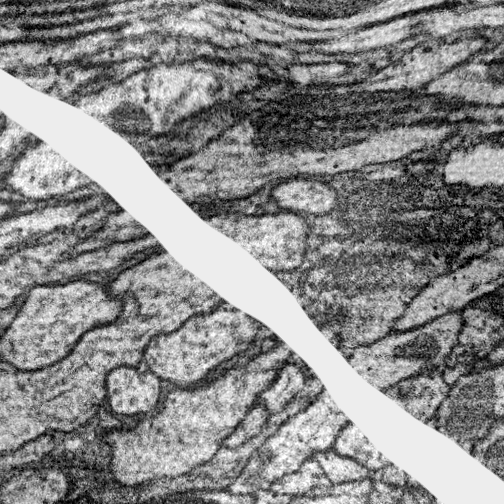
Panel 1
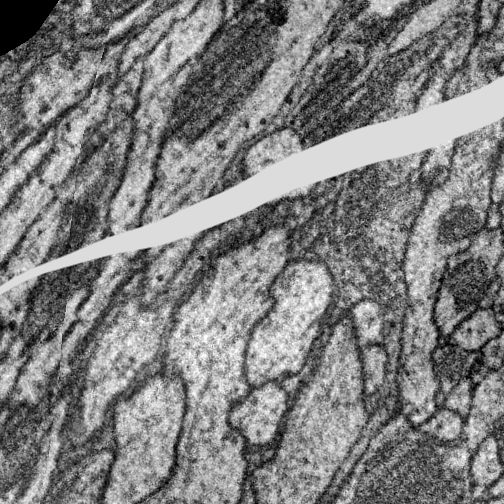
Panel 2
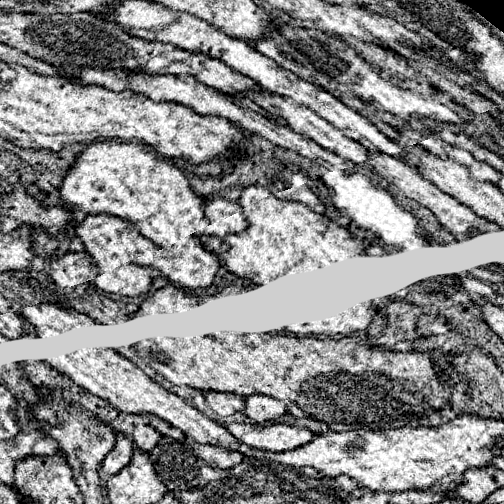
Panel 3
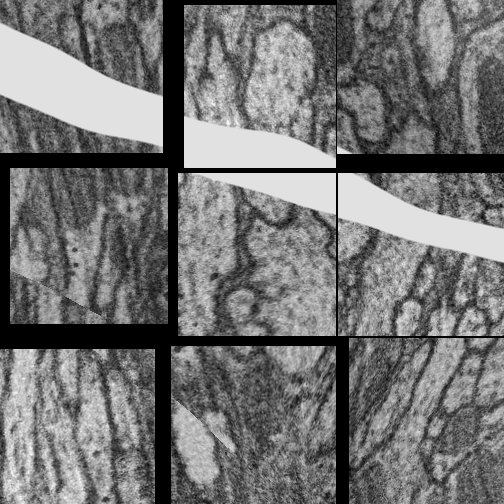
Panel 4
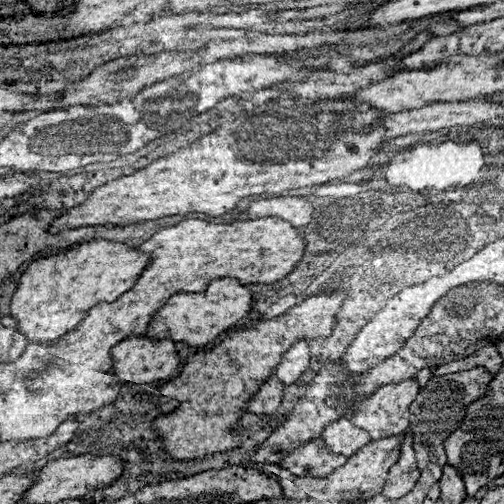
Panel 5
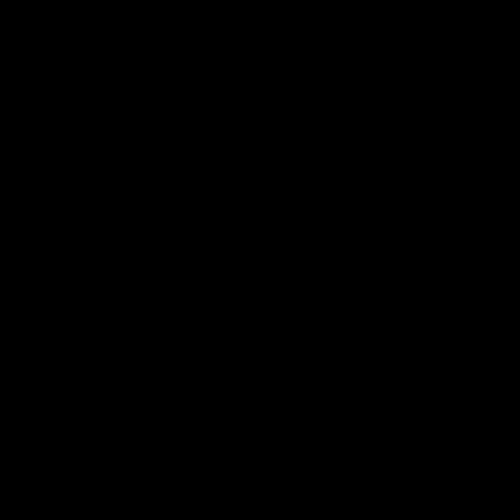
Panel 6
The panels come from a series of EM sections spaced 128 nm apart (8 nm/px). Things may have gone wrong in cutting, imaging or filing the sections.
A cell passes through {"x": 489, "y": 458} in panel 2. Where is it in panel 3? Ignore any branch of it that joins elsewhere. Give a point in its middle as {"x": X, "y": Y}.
{"x": 137, "y": 487}

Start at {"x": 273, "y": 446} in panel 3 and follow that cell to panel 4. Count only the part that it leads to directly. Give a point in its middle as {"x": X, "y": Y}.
{"x": 384, "y": 423}

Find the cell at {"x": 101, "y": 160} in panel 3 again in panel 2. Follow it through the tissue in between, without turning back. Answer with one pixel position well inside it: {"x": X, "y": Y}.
{"x": 148, "y": 426}

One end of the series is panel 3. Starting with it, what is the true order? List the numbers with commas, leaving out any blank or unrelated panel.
3, 4, 5, 1, 2

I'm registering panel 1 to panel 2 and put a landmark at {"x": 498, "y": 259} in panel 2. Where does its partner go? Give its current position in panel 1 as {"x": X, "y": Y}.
{"x": 442, "y": 405}

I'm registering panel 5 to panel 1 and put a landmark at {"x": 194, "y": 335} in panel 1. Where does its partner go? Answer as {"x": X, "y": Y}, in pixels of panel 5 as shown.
{"x": 207, "y": 302}

